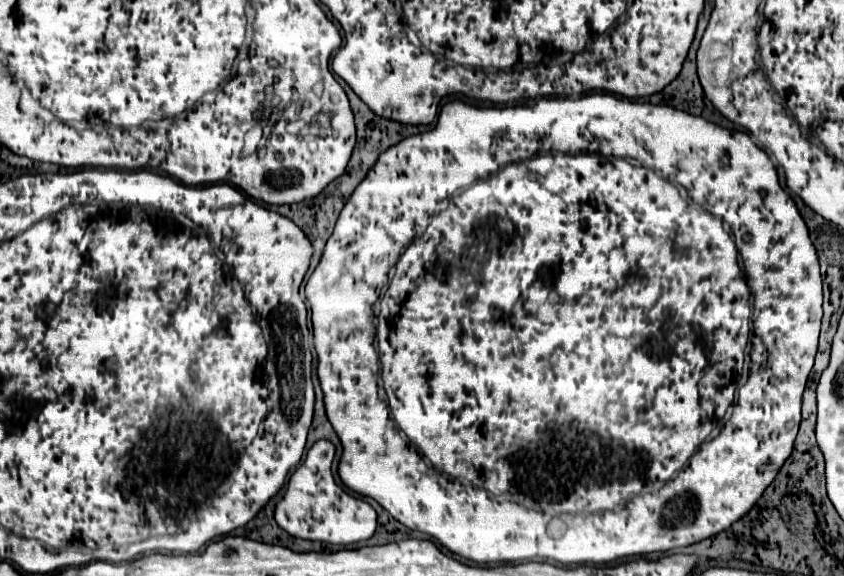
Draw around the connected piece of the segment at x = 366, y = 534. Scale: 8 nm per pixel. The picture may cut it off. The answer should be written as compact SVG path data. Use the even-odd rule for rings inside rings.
M327 439L317 441L305 461L291 475L283 497L275 505L277 525L293 537L307 541L321 541L333 545L351 545L365 541L375 533L377 513L373 507L361 499L349 497L335 481L331 473L331 463L335 457L335 445Z

